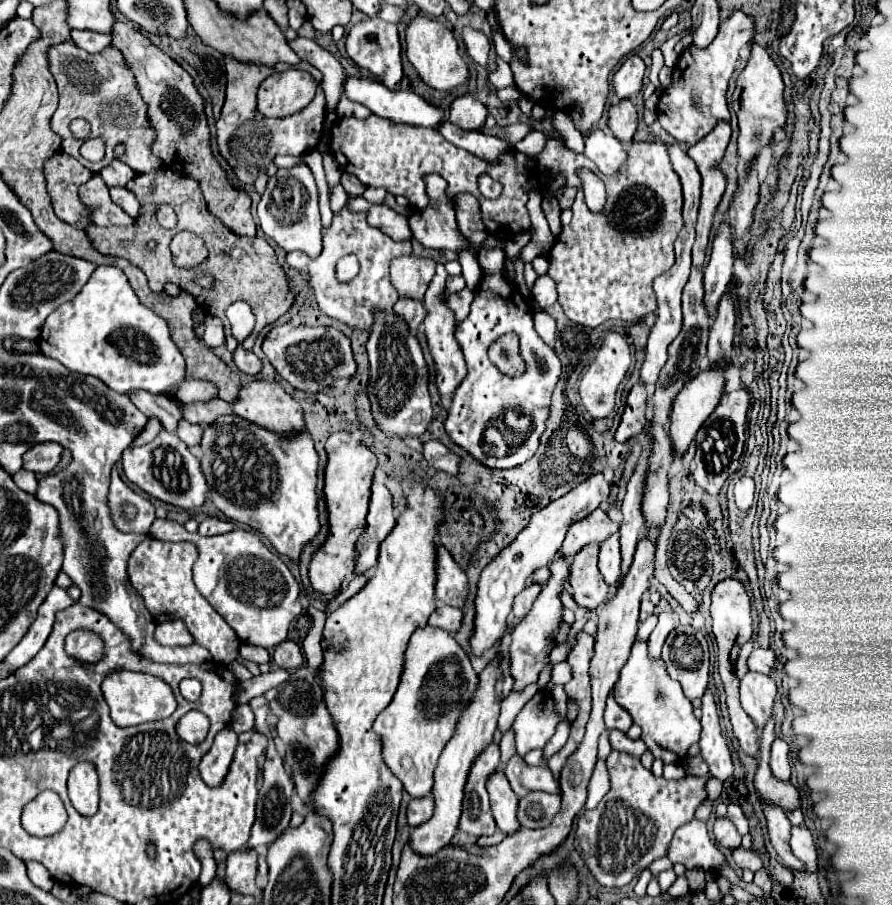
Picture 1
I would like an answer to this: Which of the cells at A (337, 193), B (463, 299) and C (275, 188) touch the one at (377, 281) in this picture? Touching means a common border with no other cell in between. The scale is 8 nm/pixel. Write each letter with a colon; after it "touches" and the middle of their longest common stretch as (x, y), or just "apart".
A: touches (340, 210)
B: apart
C: touches (306, 252)

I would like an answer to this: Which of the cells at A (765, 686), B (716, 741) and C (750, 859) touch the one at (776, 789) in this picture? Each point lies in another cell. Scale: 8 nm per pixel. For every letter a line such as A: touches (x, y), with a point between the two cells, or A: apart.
A: touches (766, 722)
B: apart
C: apart

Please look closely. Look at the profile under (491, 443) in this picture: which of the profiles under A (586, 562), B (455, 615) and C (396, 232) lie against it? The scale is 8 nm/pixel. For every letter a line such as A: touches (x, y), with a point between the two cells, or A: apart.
A: apart
B: apart
C: apart

